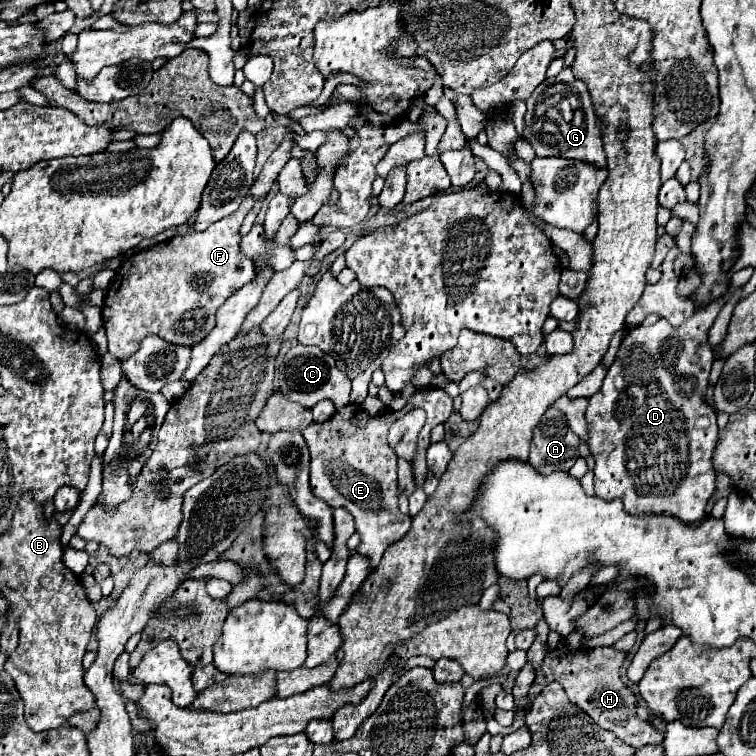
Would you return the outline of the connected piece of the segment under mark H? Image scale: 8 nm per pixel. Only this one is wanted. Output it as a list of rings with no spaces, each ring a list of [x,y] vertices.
[[[564,644],[564,646],[548,652],[536,672],[536,680],[530,686],[528,700],[522,710],[528,710],[528,704],[532,704],[532,700],[542,692],[544,686],[548,686],[550,682],[560,682],[562,688],[566,690],[568,698],[572,700],[572,704],[582,708],[598,726],[602,726],[604,730],[610,730],[612,734],[616,734],[620,740],[624,740],[632,748],[642,748],[648,744],[662,744],[664,734],[660,730],[656,730],[650,722],[644,722],[636,716],[638,700],[636,700],[634,692],[620,678],[620,668],[622,668],[626,656],[628,656],[626,652],[620,652],[614,646],[570,648]]]

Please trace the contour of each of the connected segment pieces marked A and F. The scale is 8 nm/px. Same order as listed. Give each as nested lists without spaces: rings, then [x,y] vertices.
[[[548,408],[544,412],[540,424],[534,428],[528,462],[540,474],[552,474],[552,472],[558,472],[558,470],[568,472],[574,466],[574,462],[578,460],[578,444],[580,444],[580,438],[568,428],[568,420],[564,418],[564,414],[556,408]]]
[[[248,194],[232,216],[212,224],[206,232],[190,230],[178,234],[122,262],[102,308],[108,352],[112,356],[118,360],[128,358],[148,334],[192,348],[192,344],[198,344],[212,332],[220,304],[254,278],[254,262],[240,252],[240,226],[252,206],[254,196]]]

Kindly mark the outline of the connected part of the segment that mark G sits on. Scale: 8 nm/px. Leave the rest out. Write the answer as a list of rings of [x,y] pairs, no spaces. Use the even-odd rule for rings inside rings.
[[[564,68],[556,78],[544,80],[532,96],[526,100],[526,116],[524,116],[524,132],[522,138],[536,150],[536,156],[560,156],[582,160],[594,164],[596,168],[606,168],[606,154],[602,144],[602,128],[598,116],[594,112],[588,88],[584,82],[576,80],[570,68]],[[554,108],[560,112],[560,120],[552,122],[548,110]]]

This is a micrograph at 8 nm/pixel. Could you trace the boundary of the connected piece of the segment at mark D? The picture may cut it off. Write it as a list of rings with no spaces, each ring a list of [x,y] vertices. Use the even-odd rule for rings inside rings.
[[[752,270],[734,272],[730,292],[678,328],[660,318],[648,328],[638,326],[626,334],[602,388],[590,396],[586,408],[586,442],[596,460],[596,496],[622,498],[624,508],[634,516],[668,512],[692,524],[706,514],[708,498],[716,490],[712,452],[718,442],[716,412],[706,404],[708,374],[714,362],[708,330],[732,292],[750,280]],[[700,416],[710,420],[706,428],[696,426]]]

